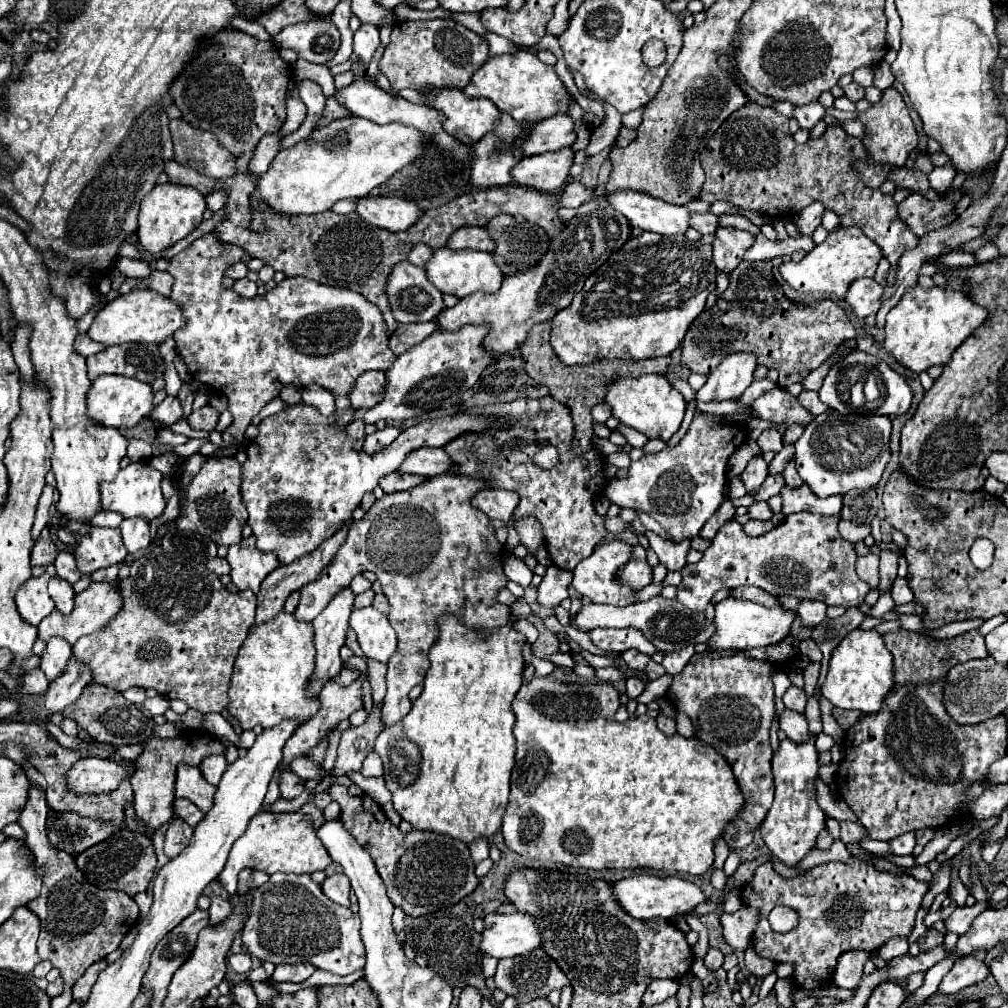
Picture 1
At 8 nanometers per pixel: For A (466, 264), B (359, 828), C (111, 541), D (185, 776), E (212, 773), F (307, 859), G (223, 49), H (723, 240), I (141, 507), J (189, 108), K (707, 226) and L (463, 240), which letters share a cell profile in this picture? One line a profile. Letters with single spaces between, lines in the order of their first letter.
A
B
C
D
E
F
G J
H
I
K
L

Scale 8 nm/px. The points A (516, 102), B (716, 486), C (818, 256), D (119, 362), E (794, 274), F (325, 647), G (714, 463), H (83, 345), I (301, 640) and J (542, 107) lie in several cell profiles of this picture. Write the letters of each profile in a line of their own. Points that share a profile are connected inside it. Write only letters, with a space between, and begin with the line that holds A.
A J
B G
C E
D
F
H
I

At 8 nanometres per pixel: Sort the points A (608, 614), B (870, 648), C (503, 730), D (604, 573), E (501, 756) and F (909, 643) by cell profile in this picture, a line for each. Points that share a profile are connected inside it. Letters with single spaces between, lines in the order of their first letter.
A
B
C E
D
F

